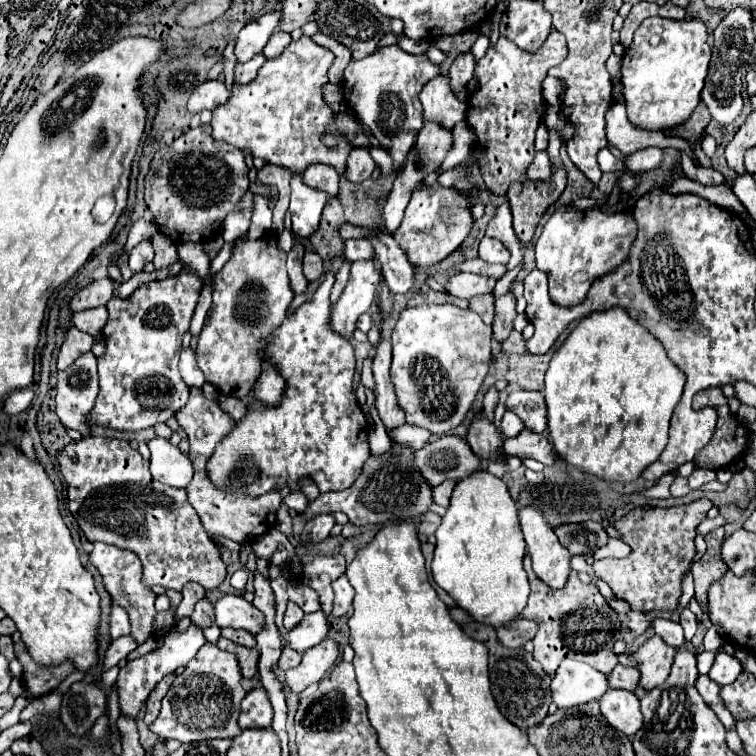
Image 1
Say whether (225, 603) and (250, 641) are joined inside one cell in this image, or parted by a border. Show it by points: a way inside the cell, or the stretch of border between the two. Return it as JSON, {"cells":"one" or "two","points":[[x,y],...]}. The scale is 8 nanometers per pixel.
{"cells":"two","points":[[221,629],[235,628],[236,630],[245,630],[246,632],[252,634],[252,636],[256,637]]}

